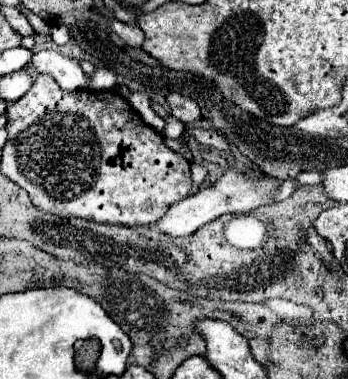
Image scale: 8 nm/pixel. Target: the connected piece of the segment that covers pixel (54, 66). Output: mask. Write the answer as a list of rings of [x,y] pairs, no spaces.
[[[57,50],[37,52],[29,64],[37,70],[37,74],[51,74],[63,90],[69,92],[85,90],[85,82],[87,82],[85,72],[79,68],[75,60],[63,56]]]

